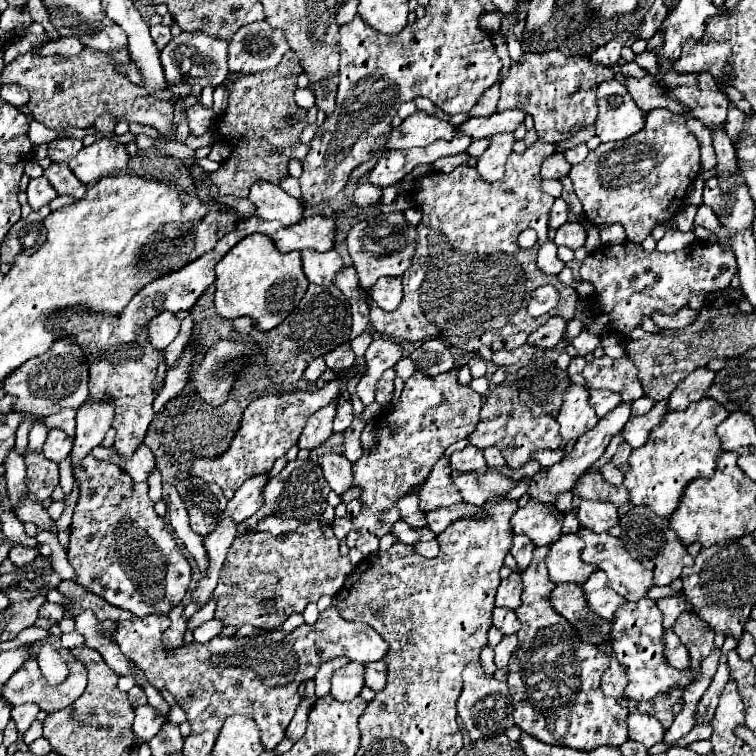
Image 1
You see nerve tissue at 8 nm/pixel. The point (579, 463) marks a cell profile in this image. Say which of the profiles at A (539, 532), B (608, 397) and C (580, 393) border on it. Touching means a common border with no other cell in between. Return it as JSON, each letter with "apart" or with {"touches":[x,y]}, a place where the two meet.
{"A":{"touches":[542,501]},"B":{"touches":[610,410]},"C":{"touches":[588,430]}}

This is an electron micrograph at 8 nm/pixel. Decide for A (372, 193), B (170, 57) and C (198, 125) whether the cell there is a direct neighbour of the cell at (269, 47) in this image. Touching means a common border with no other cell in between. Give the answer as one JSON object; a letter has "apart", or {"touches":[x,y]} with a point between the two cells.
{"A":"apart","B":{"touches":[227,57]},"C":"apart"}

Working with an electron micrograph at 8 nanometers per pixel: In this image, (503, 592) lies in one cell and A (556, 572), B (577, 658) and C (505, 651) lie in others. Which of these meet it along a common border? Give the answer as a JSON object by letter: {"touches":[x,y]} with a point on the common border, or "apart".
{"A":"apart","B":{"touches":[521,591]},"C":"apart"}

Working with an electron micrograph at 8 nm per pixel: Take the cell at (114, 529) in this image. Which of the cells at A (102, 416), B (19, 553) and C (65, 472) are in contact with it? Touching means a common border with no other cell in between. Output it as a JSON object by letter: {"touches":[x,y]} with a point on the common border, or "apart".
{"A":{"touches":[81,459]},"B":"apart","C":{"touches":[72,474]}}

